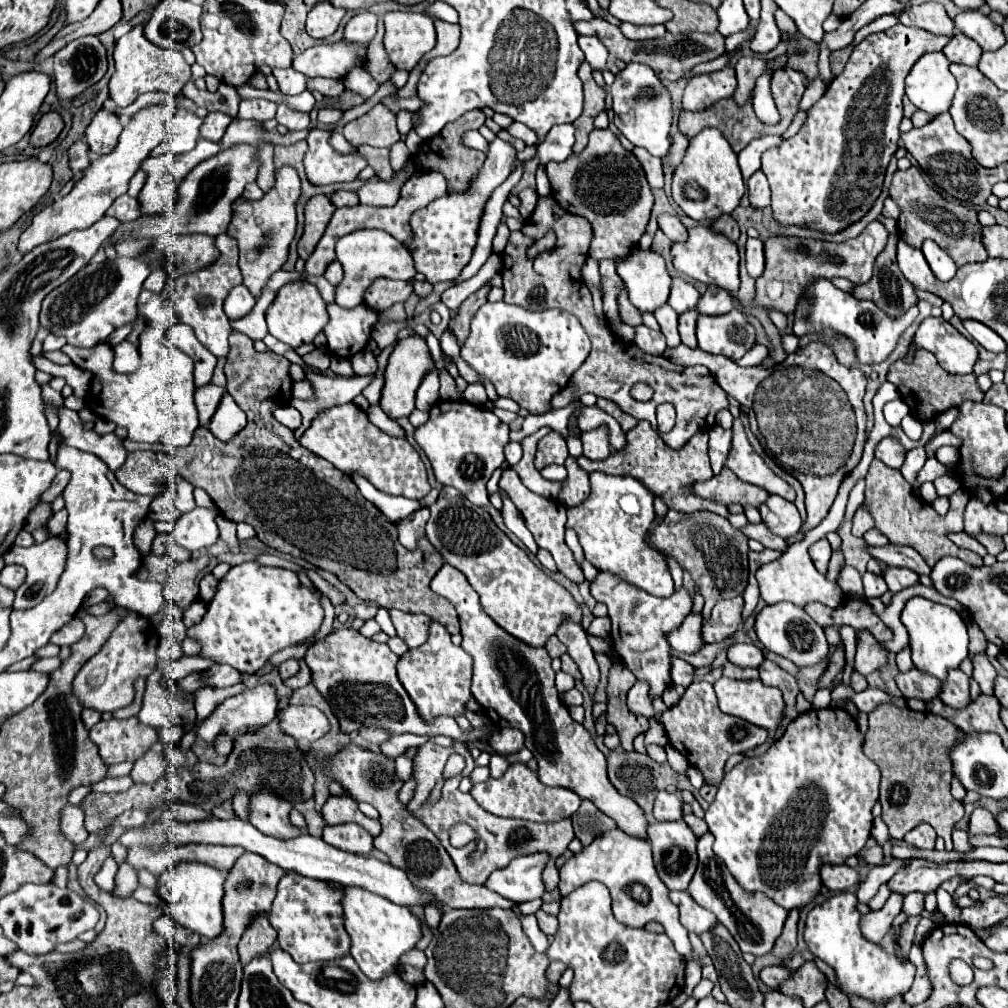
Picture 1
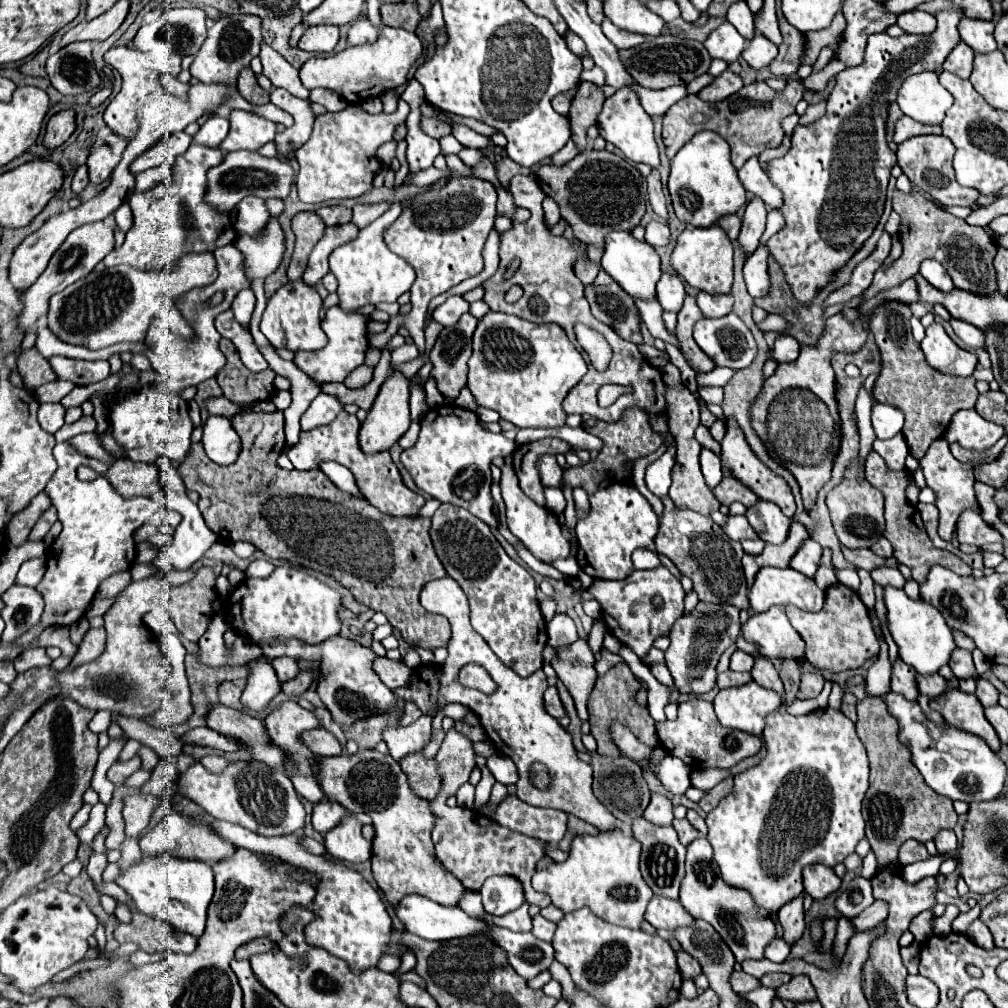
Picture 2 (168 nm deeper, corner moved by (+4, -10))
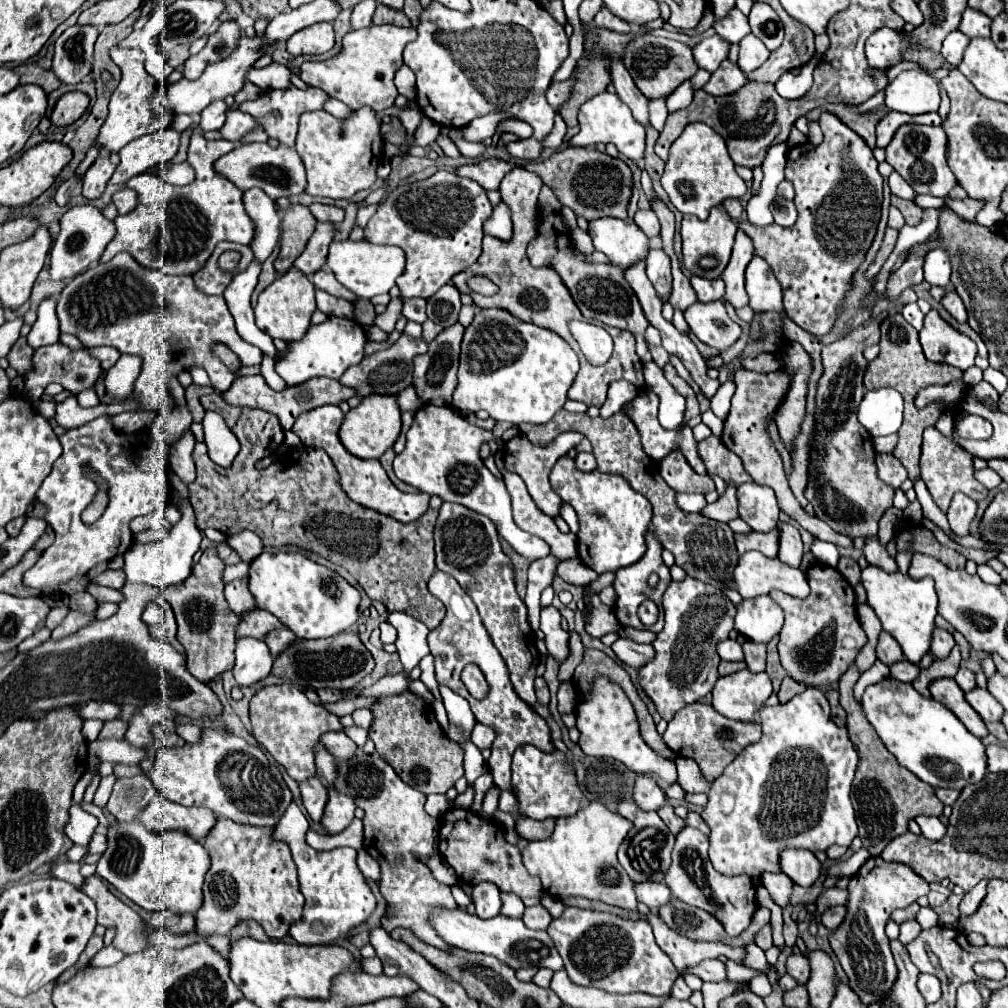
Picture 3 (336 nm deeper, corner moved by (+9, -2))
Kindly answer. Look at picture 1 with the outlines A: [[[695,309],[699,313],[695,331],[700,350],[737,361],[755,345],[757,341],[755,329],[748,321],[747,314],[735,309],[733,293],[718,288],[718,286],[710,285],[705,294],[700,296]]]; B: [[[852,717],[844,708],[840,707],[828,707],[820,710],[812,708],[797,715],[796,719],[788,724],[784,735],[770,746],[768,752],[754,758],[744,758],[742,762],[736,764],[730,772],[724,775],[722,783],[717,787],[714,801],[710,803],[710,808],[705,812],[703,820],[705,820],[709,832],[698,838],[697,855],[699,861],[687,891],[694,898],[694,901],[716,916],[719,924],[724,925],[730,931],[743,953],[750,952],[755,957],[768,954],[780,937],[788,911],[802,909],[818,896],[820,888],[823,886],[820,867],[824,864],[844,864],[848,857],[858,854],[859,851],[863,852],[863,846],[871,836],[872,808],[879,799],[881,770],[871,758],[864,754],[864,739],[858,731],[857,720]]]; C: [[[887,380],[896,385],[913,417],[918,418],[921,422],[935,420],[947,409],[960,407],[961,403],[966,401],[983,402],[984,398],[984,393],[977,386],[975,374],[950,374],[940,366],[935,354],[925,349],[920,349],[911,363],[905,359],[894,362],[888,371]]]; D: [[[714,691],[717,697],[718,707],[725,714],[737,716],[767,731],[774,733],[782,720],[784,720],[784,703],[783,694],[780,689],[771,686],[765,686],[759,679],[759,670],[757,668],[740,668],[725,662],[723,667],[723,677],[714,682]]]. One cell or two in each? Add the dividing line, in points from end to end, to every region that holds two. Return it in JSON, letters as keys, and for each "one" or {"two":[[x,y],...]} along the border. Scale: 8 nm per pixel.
{"A":{"two":[[734,309],[721,315],[699,315]]},"B":{"two":[[709,830],[713,838],[713,853],[738,884],[744,890],[764,893],[787,911]]},"C":"one","D":{"two":[[723,677],[739,680],[759,679]]}}

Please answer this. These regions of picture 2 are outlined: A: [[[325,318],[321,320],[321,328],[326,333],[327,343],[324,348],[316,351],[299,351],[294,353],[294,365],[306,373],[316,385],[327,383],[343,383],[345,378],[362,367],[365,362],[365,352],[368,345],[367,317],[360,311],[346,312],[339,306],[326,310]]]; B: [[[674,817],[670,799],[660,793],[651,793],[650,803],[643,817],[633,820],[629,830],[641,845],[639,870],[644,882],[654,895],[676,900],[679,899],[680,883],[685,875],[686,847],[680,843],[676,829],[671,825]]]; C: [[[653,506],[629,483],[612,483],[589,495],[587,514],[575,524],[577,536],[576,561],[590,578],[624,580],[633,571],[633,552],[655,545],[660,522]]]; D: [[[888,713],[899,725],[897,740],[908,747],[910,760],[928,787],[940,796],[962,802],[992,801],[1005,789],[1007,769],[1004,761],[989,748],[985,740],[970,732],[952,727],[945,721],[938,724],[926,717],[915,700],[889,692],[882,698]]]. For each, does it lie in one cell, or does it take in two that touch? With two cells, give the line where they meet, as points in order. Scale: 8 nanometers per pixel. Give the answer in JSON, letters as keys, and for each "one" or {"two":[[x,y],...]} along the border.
{"A":"one","B":{"two":[[643,817],[657,825],[671,825]]},"C":"one","D":"one"}

